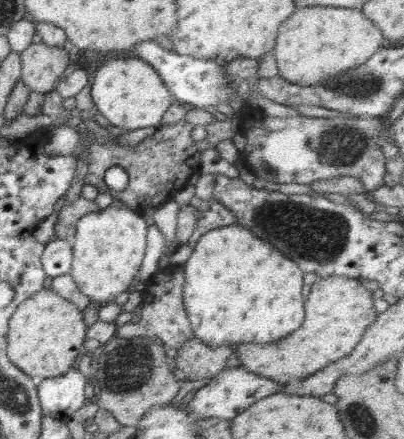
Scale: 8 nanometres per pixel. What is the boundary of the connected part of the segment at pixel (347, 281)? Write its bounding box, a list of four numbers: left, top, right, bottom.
[235,276,379,384]

